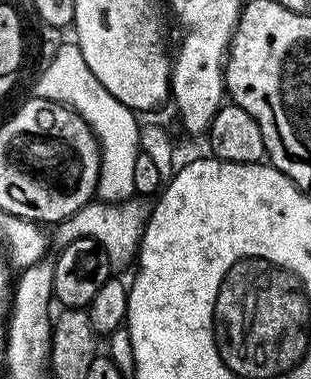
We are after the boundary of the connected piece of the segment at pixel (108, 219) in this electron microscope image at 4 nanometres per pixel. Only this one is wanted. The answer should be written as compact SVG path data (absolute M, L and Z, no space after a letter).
M137 198L124 202L111 203L93 200L81 210L74 212L68 219L59 221L49 234L49 244L54 251L59 251L77 238L88 236L97 241L109 258L112 273L121 274L127 265L131 265L138 257L139 244L143 237L144 226L149 215L148 205Z

